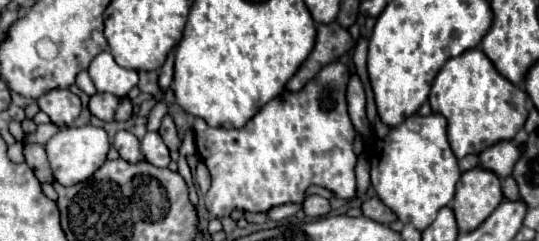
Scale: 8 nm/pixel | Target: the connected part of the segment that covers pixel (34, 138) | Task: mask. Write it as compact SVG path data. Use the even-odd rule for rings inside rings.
M53 123L48 124L40 124L38 125L38 129L30 135L24 135L23 137L23 145L28 143L38 143L41 145L45 145L47 141L54 135L58 130L64 129L64 127L58 127Z

